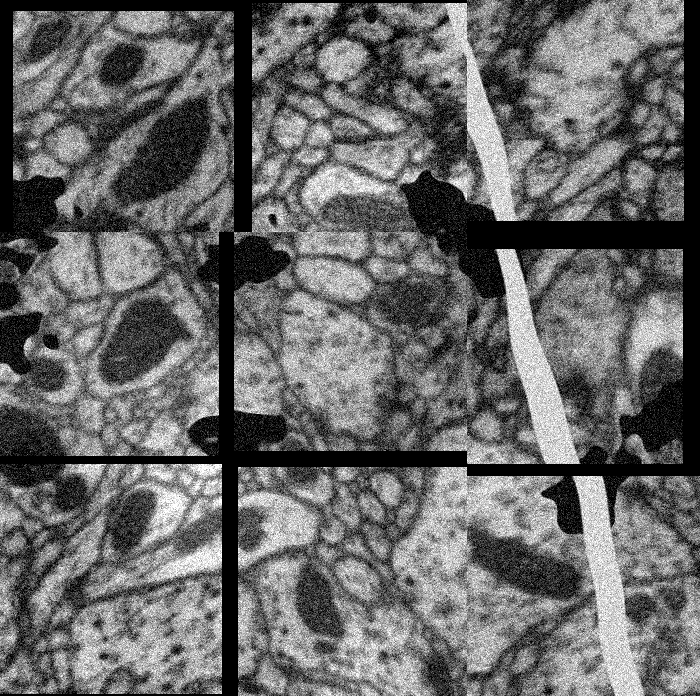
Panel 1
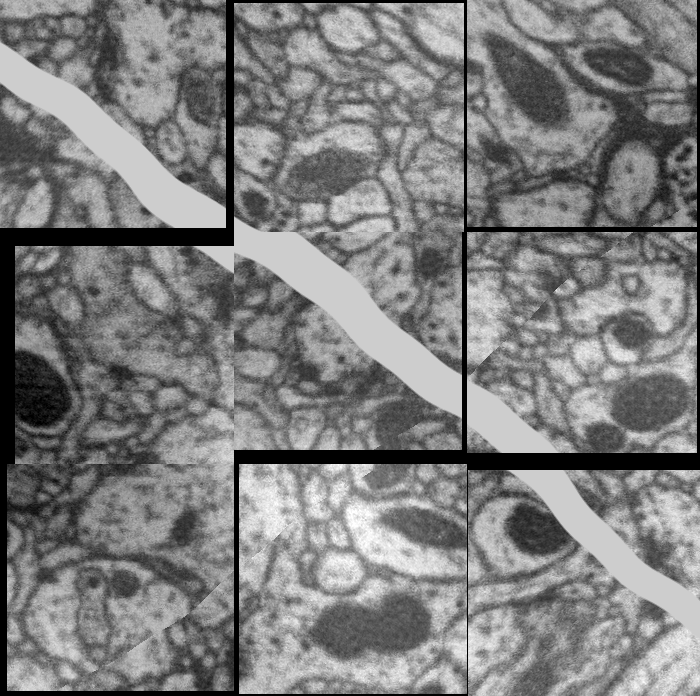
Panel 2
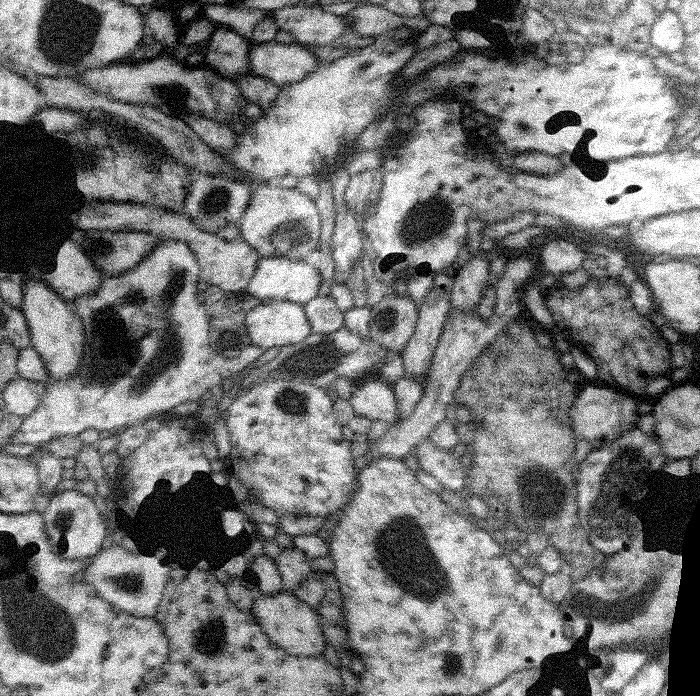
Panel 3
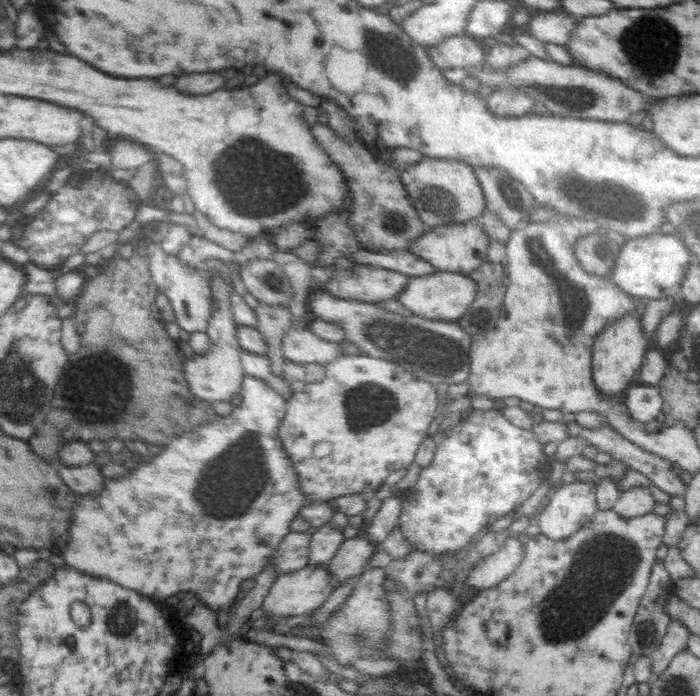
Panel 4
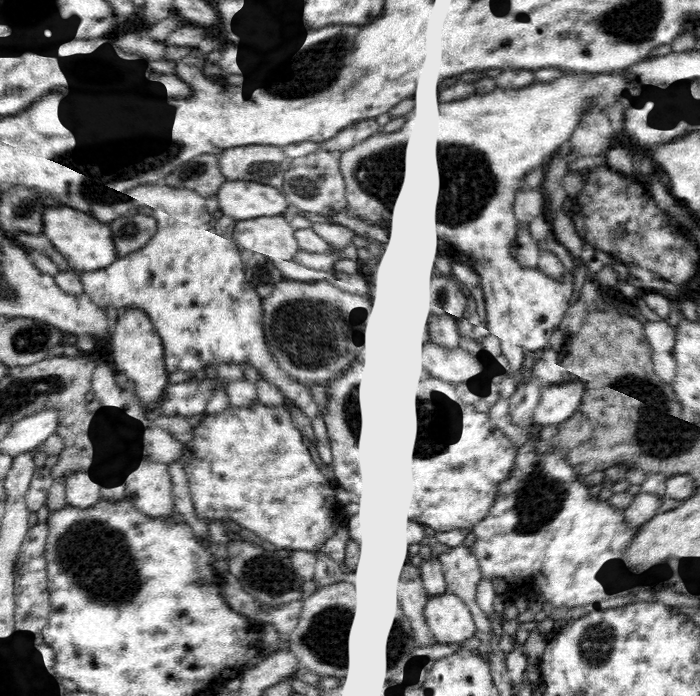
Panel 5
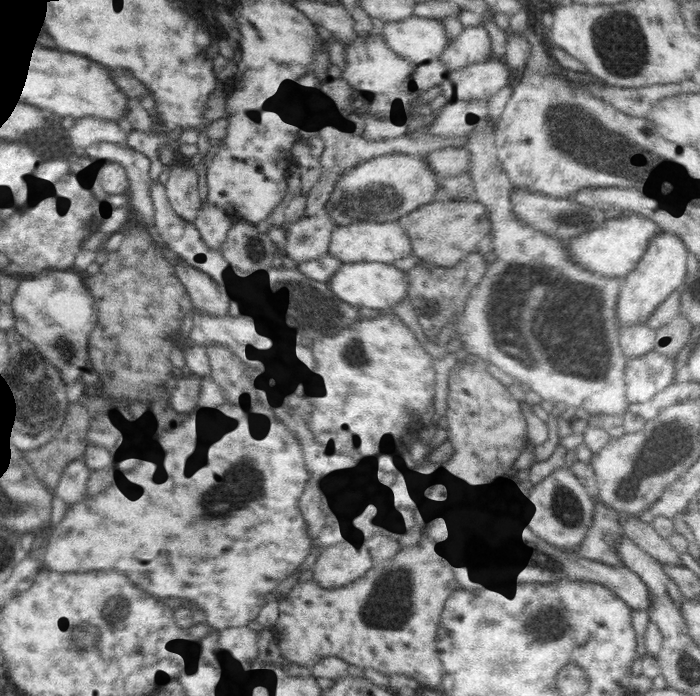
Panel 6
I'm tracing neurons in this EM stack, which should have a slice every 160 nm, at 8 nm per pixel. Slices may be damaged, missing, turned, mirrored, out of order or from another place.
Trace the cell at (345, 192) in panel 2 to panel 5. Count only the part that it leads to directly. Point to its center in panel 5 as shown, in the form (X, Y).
(243, 201)

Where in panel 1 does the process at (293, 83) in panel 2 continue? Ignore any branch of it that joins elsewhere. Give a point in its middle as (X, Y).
(387, 121)

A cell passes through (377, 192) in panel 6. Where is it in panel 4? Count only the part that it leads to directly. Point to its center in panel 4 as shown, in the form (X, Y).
(441, 192)

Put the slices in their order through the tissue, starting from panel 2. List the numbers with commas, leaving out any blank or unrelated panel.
2, 1, 6, 3, 4, 5

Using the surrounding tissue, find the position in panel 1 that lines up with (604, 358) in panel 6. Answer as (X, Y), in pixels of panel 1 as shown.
(104, 361)

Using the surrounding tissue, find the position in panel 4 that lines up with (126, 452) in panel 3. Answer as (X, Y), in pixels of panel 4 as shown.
(538, 435)

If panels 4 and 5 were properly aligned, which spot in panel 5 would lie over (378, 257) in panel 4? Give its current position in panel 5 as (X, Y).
(324, 218)

